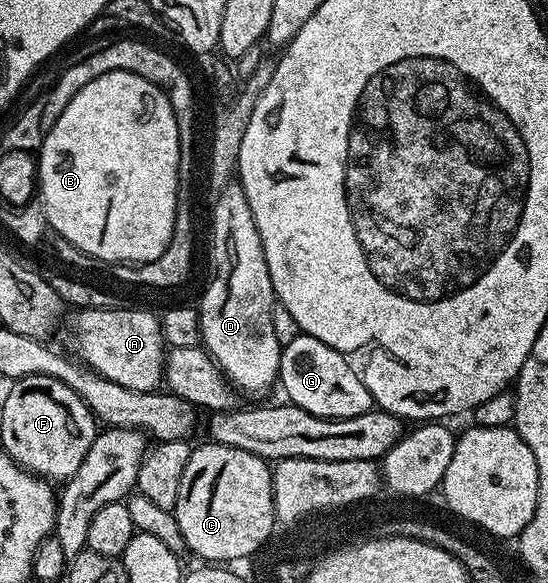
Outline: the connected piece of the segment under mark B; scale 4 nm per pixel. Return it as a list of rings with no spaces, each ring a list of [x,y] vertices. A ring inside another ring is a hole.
[[[110,72],[101,74],[101,78],[93,78],[93,82],[89,82],[89,86],[85,86],[85,90],[81,90],[81,94],[77,94],[77,98],[69,102],[69,106],[65,106],[65,114],[57,118],[57,126],[53,126],[53,130],[45,133],[42,147],[37,152],[37,192],[41,197],[50,231],[55,231],[60,241],[67,241],[96,262],[115,260],[114,262],[138,266],[161,258],[161,254],[165,254],[165,246],[169,246],[173,238],[175,229],[175,215],[179,205],[179,154],[177,118],[173,114],[173,106],[160,88],[153,86],[153,82],[128,72]]]

